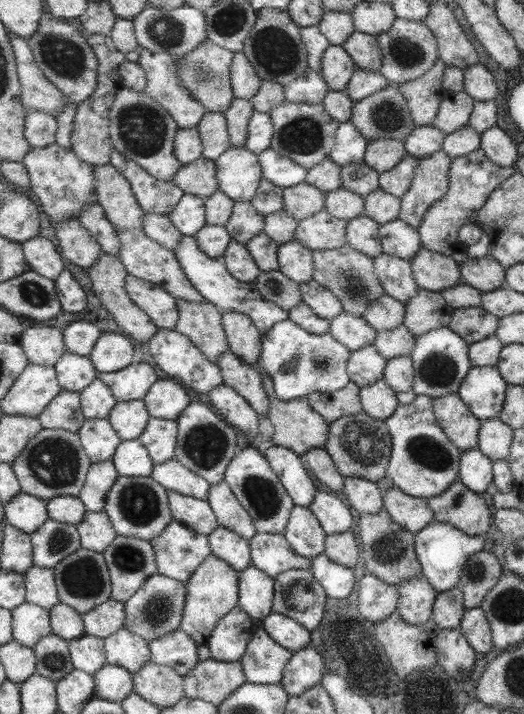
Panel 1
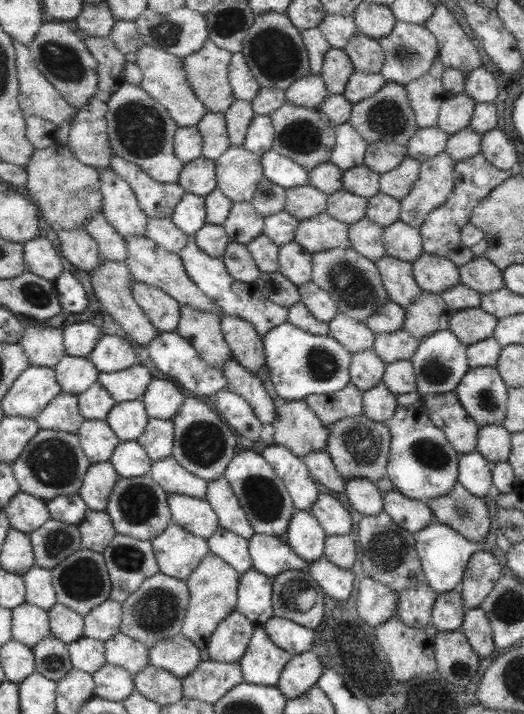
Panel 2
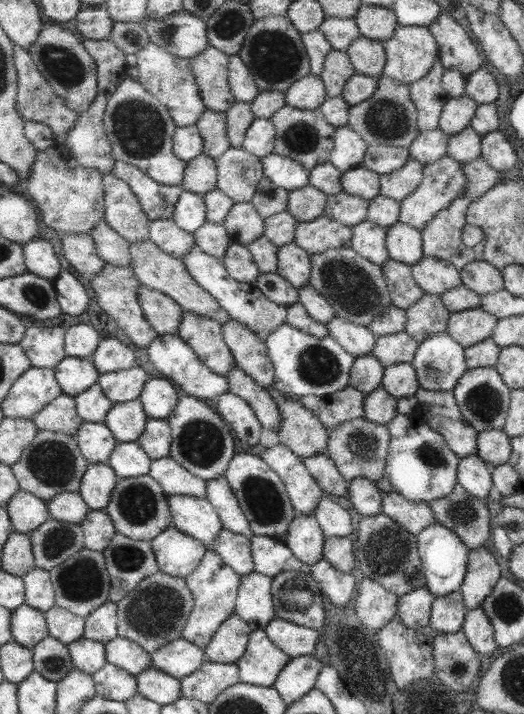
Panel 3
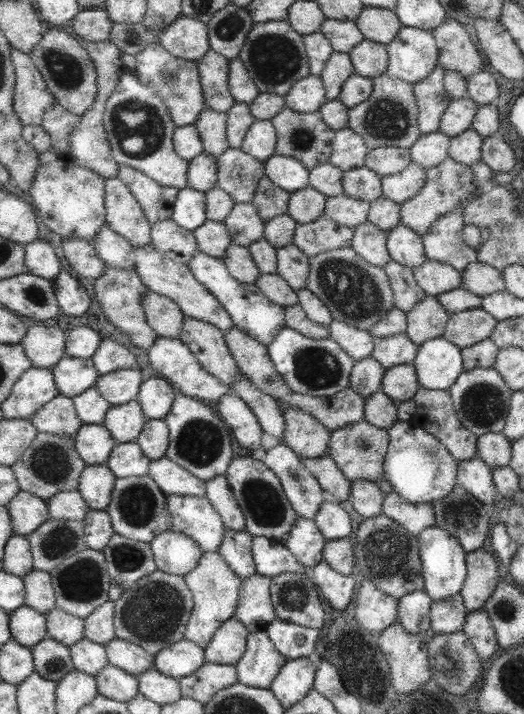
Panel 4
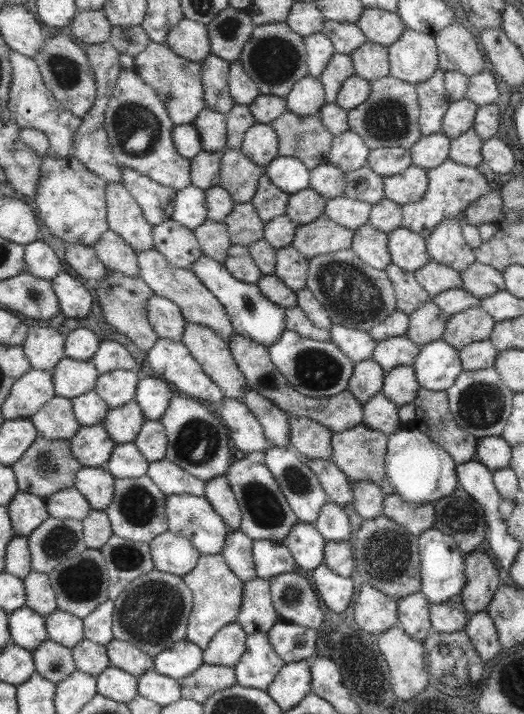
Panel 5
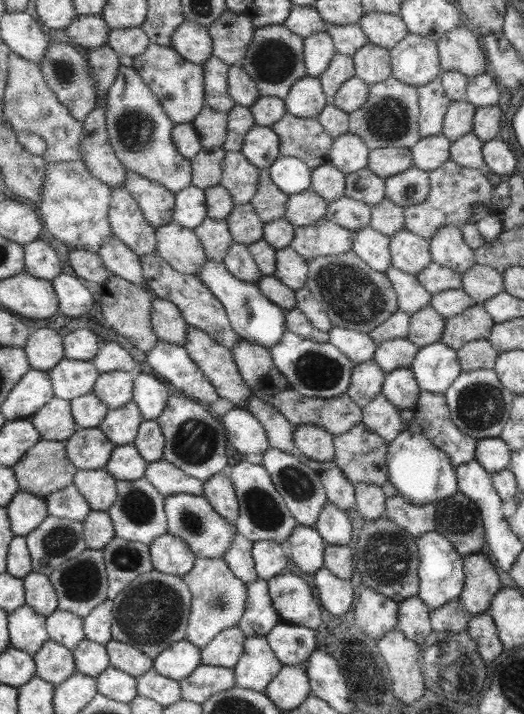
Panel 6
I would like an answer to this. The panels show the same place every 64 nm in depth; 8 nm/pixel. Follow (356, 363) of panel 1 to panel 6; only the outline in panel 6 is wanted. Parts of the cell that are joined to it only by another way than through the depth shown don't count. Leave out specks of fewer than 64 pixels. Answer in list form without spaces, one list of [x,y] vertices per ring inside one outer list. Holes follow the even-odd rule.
[[[375,359],[361,363],[353,372],[348,394],[364,410],[382,392],[386,378],[387,374]]]

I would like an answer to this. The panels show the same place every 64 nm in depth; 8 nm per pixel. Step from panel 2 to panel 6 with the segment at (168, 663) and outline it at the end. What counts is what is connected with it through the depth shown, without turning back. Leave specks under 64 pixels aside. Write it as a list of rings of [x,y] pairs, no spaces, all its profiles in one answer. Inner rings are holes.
[[[183,640],[165,649],[155,659],[154,669],[167,678],[182,681],[191,677],[195,669],[202,665],[202,650],[190,641]]]

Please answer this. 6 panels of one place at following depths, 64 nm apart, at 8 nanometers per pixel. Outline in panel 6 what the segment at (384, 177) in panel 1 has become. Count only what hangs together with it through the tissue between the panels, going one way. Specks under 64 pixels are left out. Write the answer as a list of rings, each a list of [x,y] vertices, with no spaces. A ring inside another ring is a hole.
[[[413,166],[386,179],[387,197],[404,207],[427,201],[431,188],[430,172],[421,167]]]

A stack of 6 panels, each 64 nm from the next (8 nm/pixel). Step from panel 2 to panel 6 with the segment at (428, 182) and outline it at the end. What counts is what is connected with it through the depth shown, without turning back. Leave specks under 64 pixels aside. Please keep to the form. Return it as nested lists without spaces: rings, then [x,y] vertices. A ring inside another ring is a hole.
[[[449,160],[439,169],[430,172],[431,192],[427,201],[420,205],[405,207],[405,229],[428,239],[435,237],[437,231],[445,225],[461,225],[473,222],[473,212],[477,205],[489,201],[491,184],[485,175],[473,167],[461,166],[460,163]]]

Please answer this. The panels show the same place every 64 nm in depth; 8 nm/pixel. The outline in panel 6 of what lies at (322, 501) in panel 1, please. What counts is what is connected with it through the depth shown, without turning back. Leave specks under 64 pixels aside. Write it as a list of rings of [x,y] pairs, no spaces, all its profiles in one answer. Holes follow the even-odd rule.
[[[331,502],[321,511],[315,527],[329,545],[349,545],[353,538],[353,524],[346,511]]]

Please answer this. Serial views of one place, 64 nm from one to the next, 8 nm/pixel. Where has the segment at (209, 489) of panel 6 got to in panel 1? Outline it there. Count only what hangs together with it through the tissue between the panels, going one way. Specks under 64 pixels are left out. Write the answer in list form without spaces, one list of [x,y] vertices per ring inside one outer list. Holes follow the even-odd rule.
[[[226,480],[211,484],[208,502],[221,526],[237,531],[237,534],[244,535],[249,541],[258,533],[255,519],[240,504]]]

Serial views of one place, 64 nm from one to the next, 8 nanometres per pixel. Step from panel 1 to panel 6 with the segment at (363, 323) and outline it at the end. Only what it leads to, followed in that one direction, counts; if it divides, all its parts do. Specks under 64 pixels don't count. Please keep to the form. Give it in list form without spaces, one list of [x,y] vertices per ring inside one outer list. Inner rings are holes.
[[[334,326],[329,334],[331,334],[329,342],[337,346],[356,365],[376,358],[379,343],[373,340],[369,333]]]

